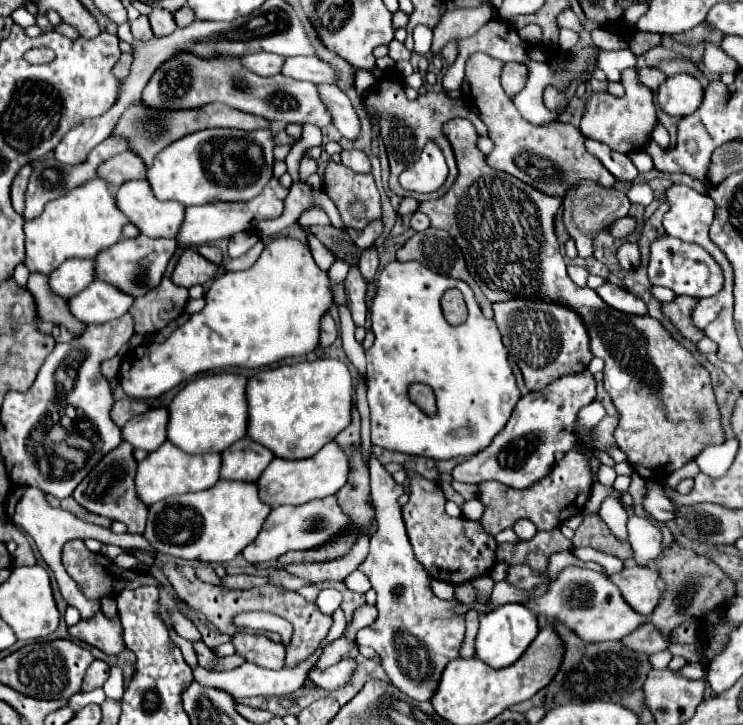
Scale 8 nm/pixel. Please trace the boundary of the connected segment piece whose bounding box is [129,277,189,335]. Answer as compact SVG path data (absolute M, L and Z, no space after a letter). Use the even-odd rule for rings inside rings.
M163 277L159 287L151 289L143 297L137 297L133 309L129 309L135 321L135 333L153 335L161 331L169 321L183 313L187 301L187 289L177 287L169 277Z

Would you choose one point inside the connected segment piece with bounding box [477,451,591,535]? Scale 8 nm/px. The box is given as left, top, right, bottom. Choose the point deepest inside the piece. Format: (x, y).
(564, 493)

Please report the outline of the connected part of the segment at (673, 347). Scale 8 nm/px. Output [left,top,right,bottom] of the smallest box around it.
[419,119,725,481]

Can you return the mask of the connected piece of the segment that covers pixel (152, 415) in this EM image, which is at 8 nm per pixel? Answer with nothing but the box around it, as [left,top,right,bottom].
[123,407,169,451]

